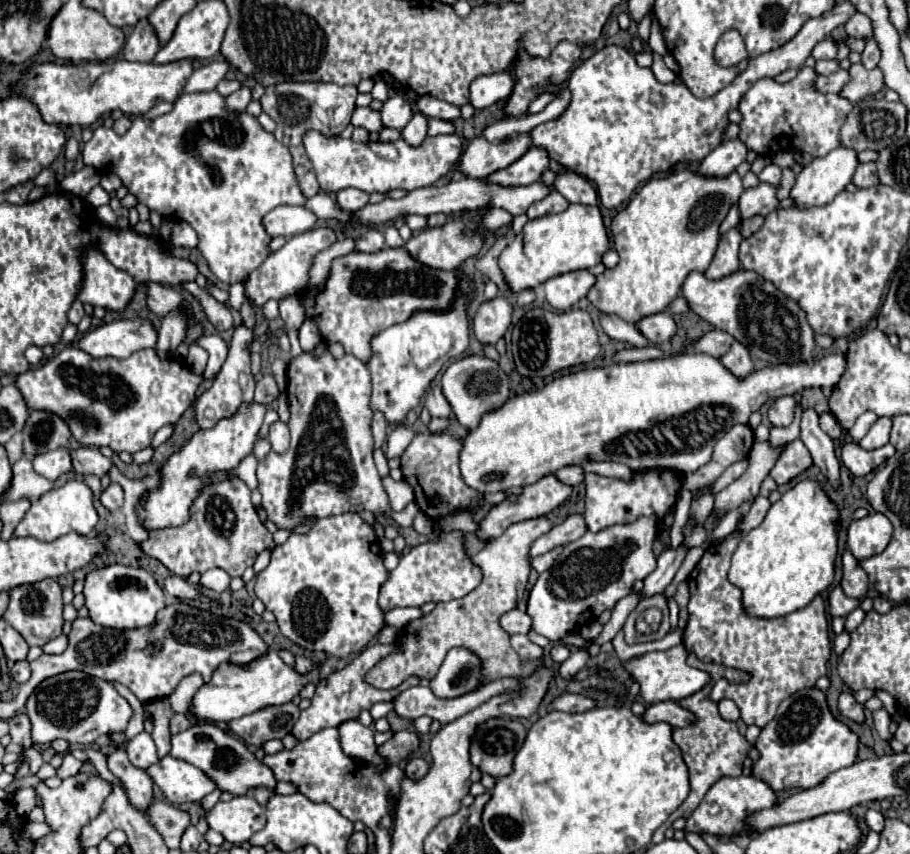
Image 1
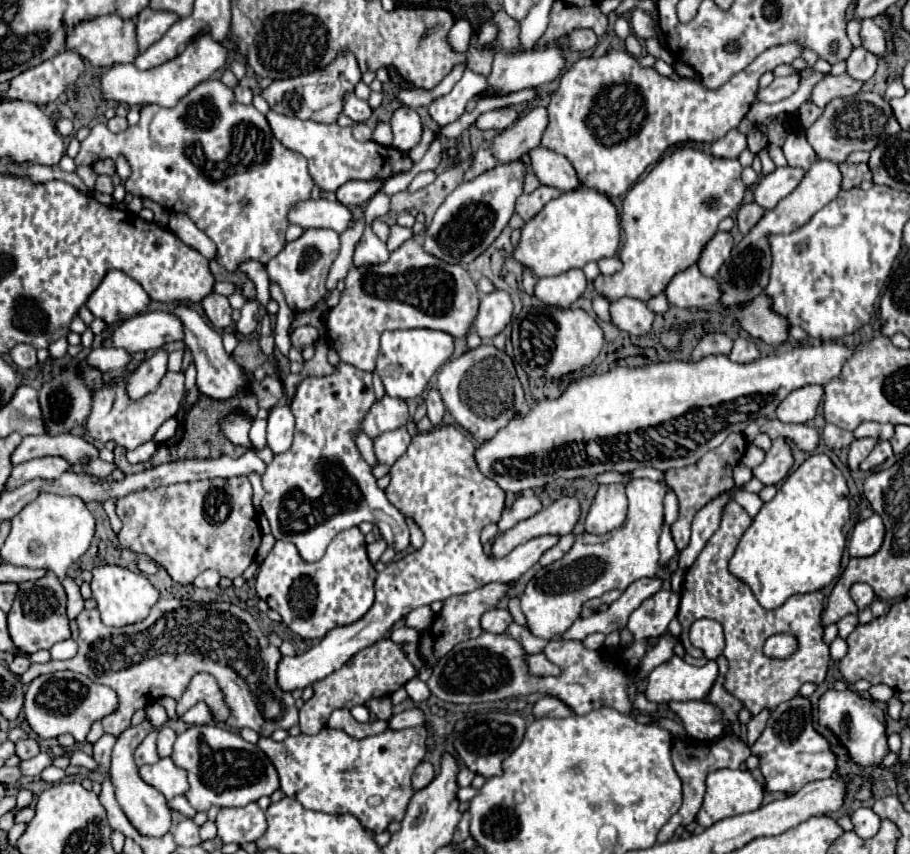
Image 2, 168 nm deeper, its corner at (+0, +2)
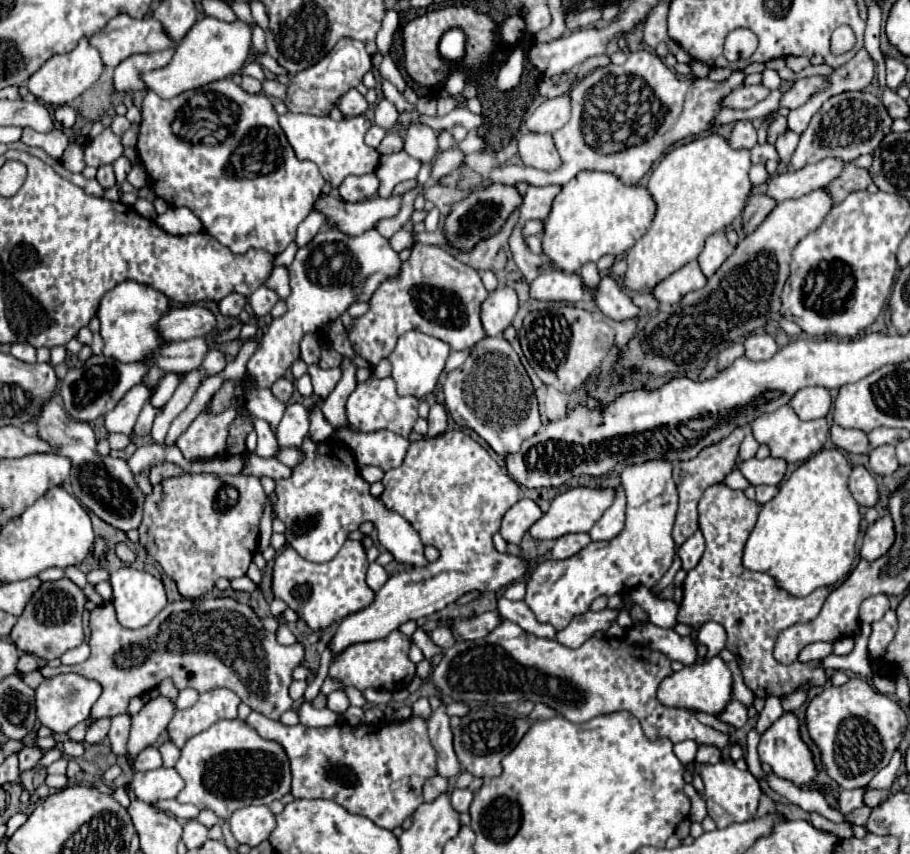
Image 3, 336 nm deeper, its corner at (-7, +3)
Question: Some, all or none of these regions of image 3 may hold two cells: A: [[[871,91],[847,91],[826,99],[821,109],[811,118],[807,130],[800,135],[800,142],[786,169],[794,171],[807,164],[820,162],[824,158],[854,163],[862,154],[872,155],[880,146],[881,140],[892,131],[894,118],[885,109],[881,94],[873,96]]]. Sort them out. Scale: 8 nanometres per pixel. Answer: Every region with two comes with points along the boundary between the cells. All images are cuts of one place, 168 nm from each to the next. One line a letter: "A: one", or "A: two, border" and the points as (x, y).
A: one

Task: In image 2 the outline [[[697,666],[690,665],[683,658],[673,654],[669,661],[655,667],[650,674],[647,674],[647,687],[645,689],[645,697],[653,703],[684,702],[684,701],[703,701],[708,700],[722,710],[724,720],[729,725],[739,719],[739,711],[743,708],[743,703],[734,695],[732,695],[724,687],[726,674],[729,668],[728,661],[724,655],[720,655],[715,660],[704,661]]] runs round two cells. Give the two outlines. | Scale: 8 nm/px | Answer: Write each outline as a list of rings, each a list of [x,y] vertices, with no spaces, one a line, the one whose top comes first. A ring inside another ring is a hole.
[[[673,654],[669,661],[655,667],[647,674],[645,697],[653,703],[703,701],[718,678],[719,668],[715,660],[690,665]]]
[[[720,655],[716,658],[716,663],[719,668],[719,674],[714,682],[714,686],[712,686],[712,690],[709,693],[707,700],[709,703],[713,703],[713,705],[718,706],[719,709],[722,710],[724,720],[731,725],[739,719],[739,711],[742,710],[743,703],[724,687],[726,674],[729,668],[726,657]]]

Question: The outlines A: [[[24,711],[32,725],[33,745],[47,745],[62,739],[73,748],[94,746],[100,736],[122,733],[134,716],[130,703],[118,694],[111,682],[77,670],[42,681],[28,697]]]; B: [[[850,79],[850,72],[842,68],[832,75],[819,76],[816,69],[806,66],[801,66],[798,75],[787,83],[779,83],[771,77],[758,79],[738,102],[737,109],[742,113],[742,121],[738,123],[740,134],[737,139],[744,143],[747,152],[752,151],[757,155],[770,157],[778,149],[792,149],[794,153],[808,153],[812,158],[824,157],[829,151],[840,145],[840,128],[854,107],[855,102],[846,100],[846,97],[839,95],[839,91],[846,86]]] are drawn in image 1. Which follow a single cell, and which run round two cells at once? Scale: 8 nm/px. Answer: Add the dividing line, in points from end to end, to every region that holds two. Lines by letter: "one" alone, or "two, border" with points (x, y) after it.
A: one
B: two, border (818, 75), (814, 86), (819, 91), (835, 92), (838, 94)

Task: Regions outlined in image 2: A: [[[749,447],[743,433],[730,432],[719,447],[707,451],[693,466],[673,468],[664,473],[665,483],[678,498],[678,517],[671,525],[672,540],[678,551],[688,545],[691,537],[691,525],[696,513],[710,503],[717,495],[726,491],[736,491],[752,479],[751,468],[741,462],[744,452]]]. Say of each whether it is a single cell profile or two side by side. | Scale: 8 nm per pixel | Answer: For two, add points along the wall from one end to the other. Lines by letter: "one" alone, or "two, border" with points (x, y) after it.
A: two, border (741, 462), (732, 470), (732, 478), (736, 488)

